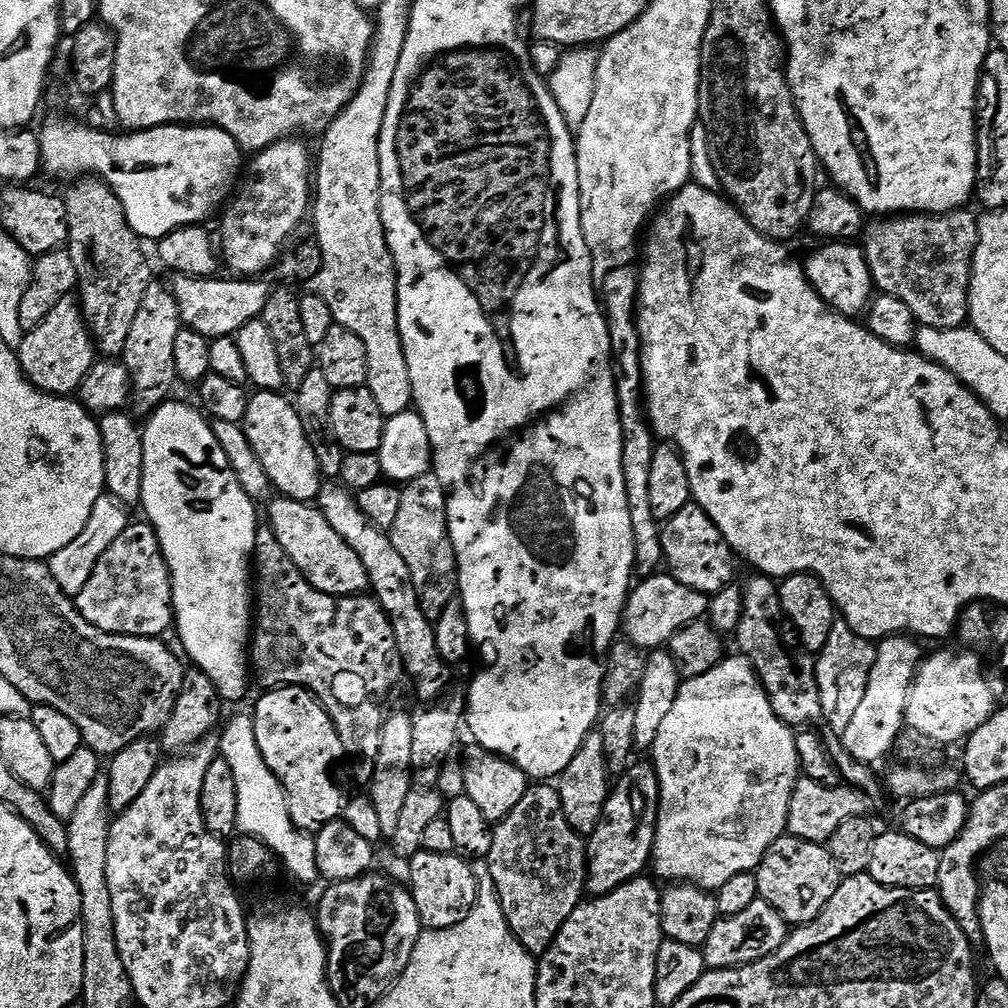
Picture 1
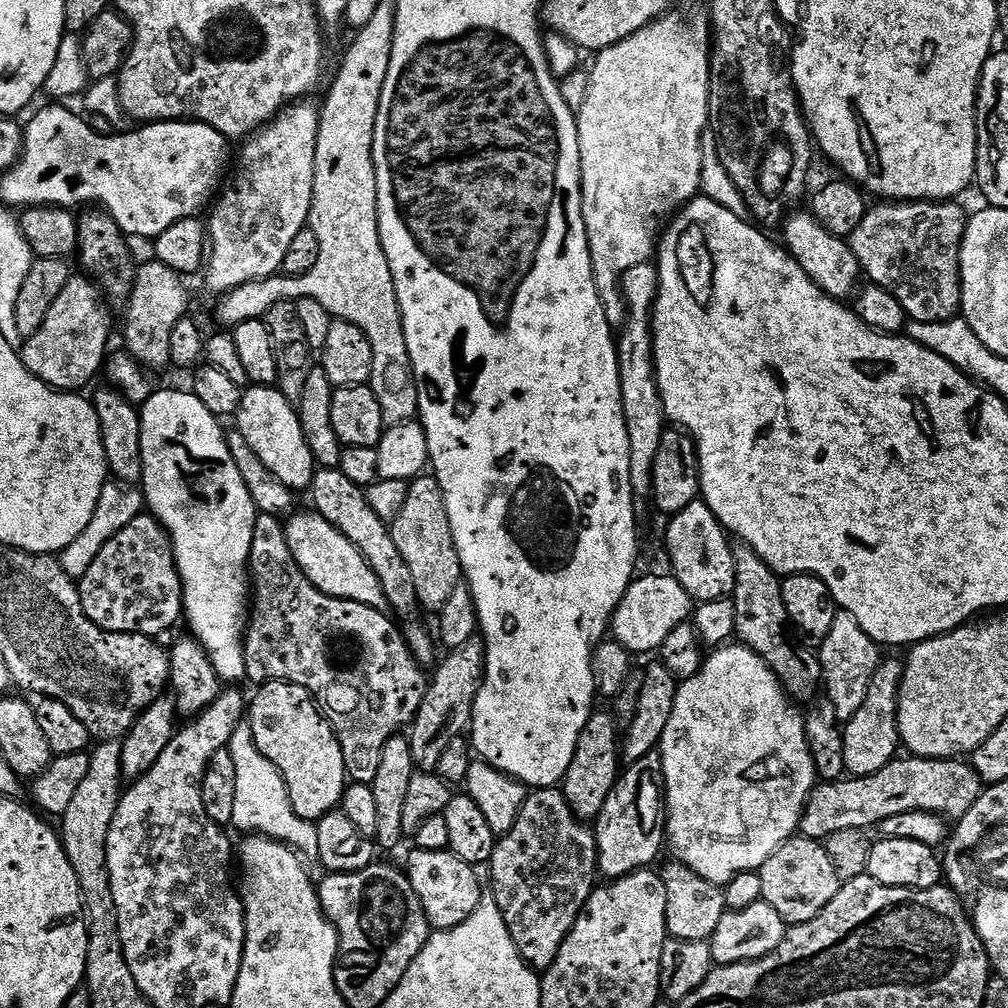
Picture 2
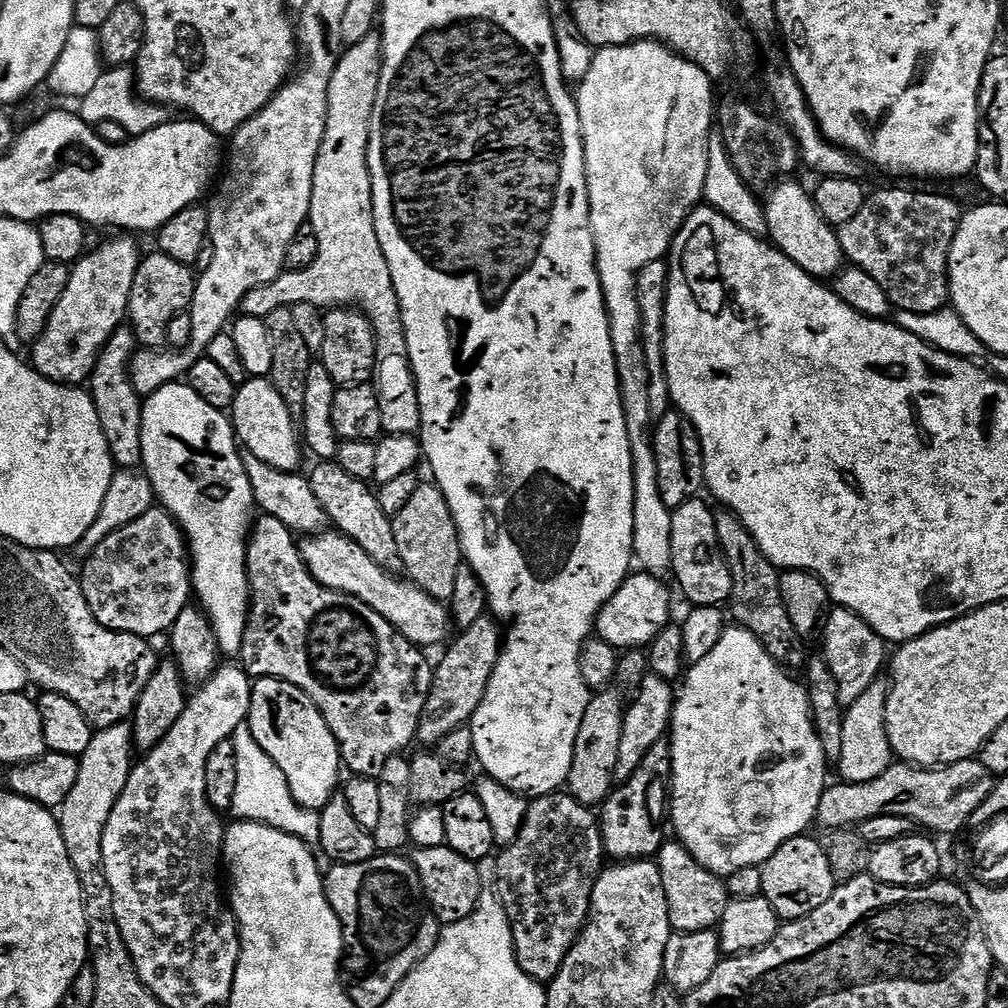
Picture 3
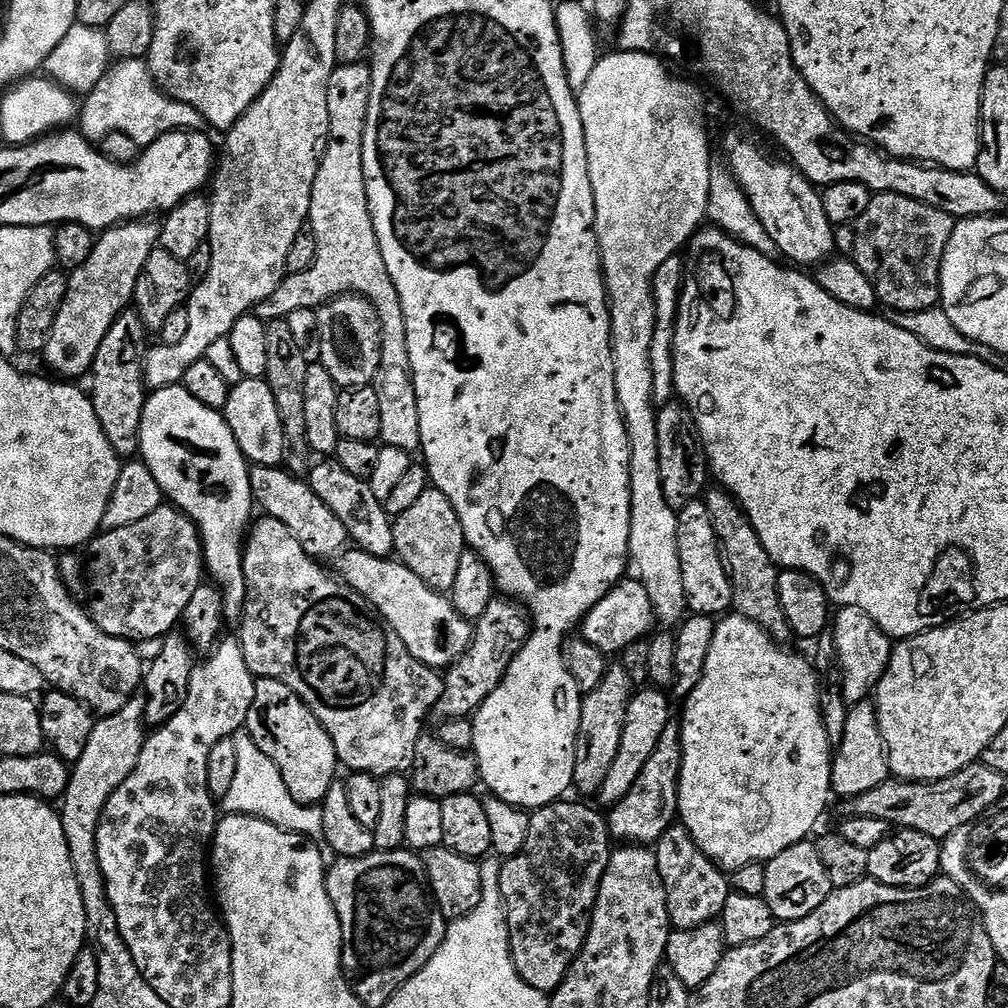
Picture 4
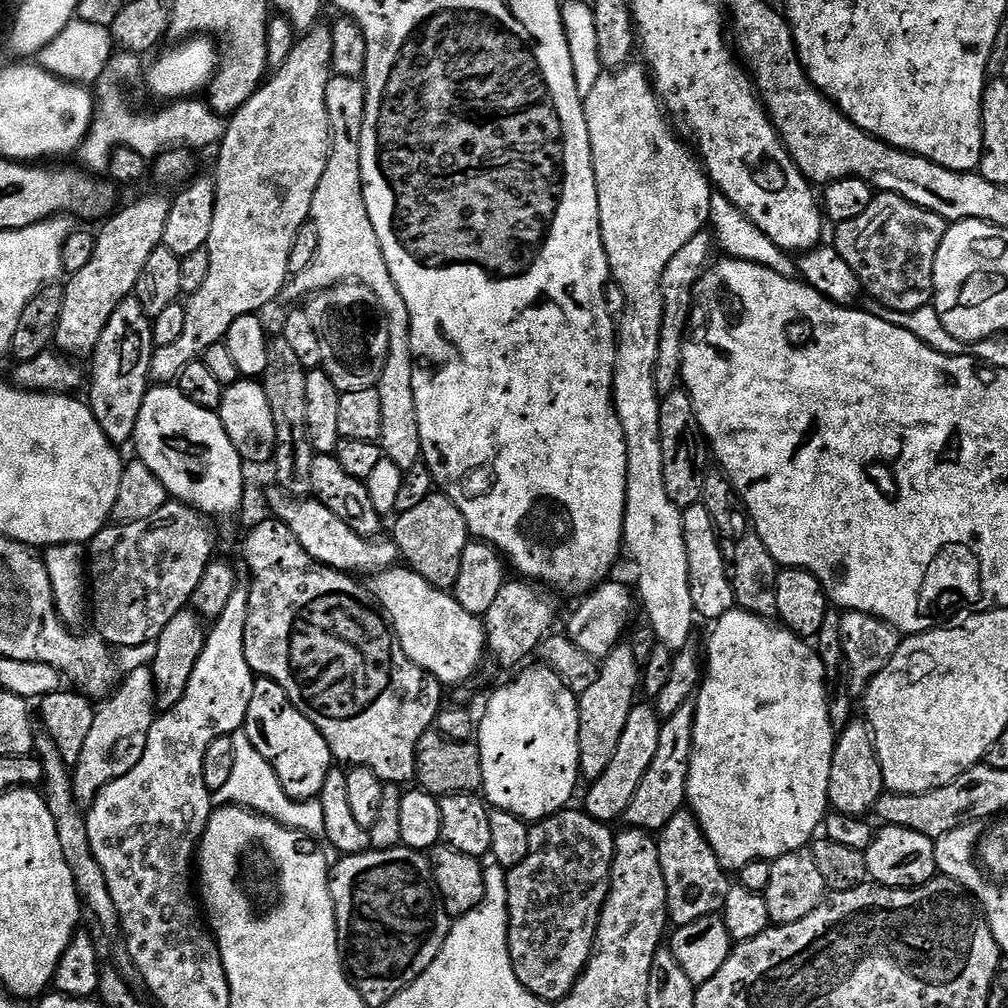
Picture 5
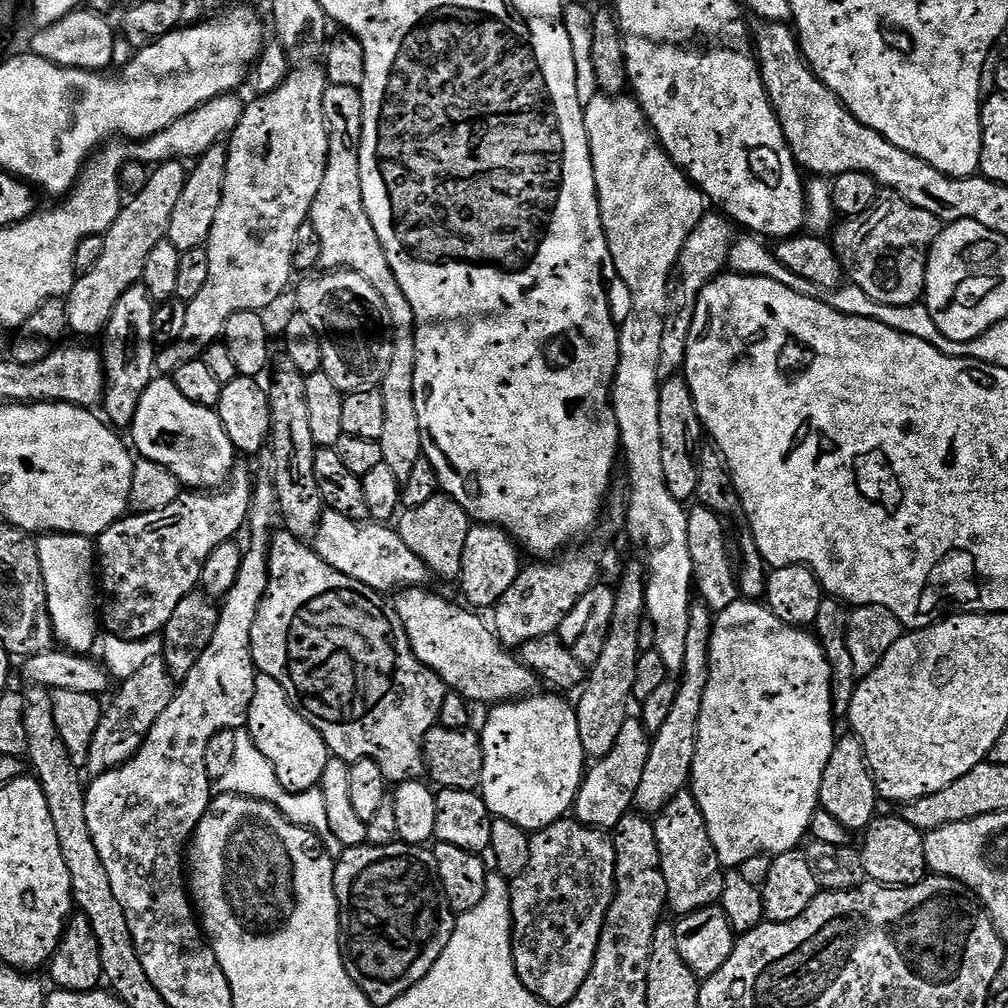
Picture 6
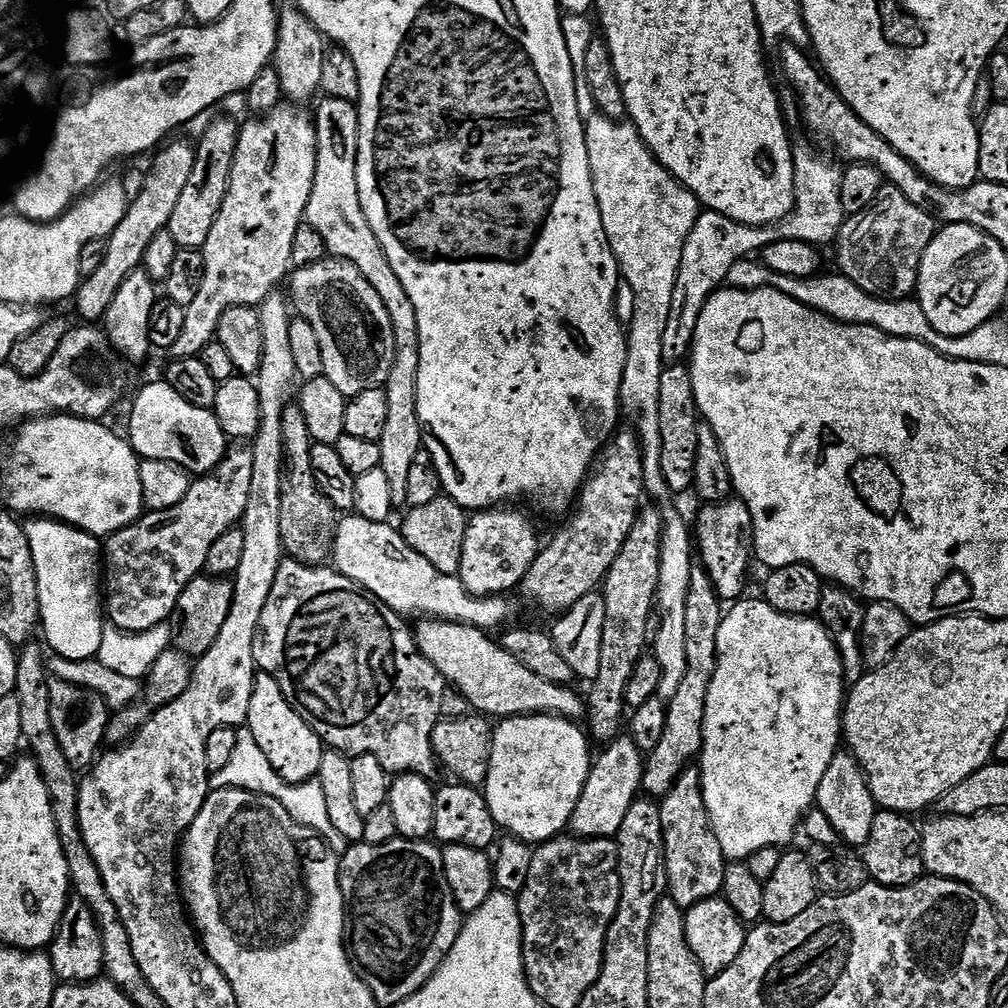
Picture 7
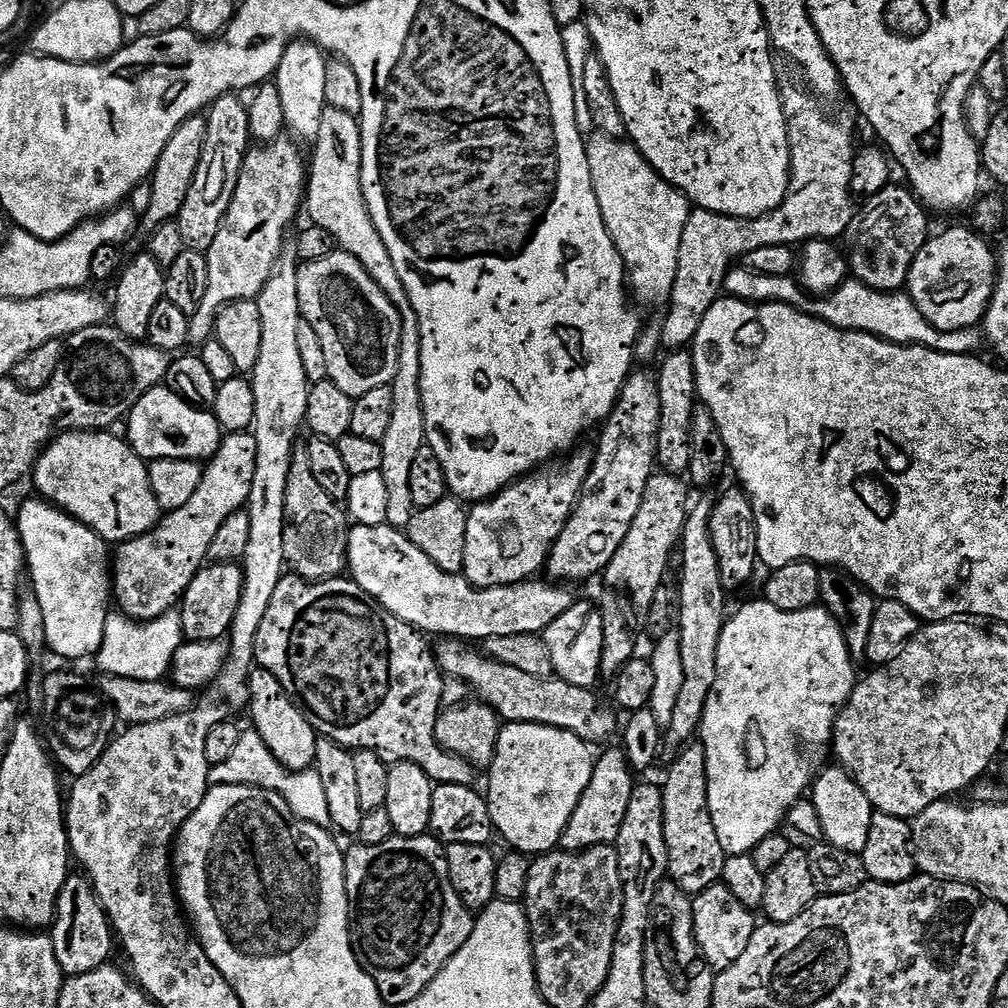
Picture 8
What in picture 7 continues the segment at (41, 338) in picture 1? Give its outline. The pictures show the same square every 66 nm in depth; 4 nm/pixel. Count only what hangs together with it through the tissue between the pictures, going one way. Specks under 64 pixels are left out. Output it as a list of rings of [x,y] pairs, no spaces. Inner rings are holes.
[[[187,139],[175,140],[165,143],[151,157],[152,168],[147,169],[146,186],[139,198],[130,204],[117,229],[108,237],[108,253],[106,258],[102,258],[102,266],[98,266],[94,274],[81,279],[80,288],[74,293],[76,312],[84,319],[81,321],[103,321],[106,310],[110,310],[110,302],[114,302],[114,294],[118,294],[118,286],[122,286],[122,282],[126,282],[126,278],[130,278],[130,274],[143,265],[150,242],[154,242],[154,238],[167,229],[170,214],[174,214],[174,209],[178,207],[178,198],[182,198],[182,190],[186,190],[186,182],[190,182],[196,161],[195,147],[191,143],[188,145]]]

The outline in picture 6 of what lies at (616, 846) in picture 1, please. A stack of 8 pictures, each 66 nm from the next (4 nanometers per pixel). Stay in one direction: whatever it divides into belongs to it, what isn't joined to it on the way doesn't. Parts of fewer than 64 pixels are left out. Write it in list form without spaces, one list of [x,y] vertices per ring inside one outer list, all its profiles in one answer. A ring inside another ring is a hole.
[[[702,602],[693,603],[690,610],[690,627],[686,637],[686,662],[683,672],[679,673],[674,707],[666,717],[662,730],[652,736],[650,758],[646,758],[646,770],[642,774],[642,782],[636,791],[635,811],[640,814],[658,814],[677,794],[689,787],[694,766],[694,754],[698,742],[698,722],[702,718],[702,698],[706,698],[706,682],[710,682],[710,642],[712,641],[712,625],[714,613]]]

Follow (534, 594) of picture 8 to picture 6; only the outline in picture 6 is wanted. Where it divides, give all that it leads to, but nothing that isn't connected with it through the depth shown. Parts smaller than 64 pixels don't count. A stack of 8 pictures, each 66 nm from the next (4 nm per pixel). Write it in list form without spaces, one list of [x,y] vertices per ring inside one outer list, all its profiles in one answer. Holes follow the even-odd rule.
[[[328,510],[320,517],[320,524],[316,527],[314,547],[316,553],[327,564],[334,566],[334,570],[338,570],[342,574],[346,574],[350,578],[370,586],[375,592],[388,594],[392,587],[400,590],[427,585],[429,583],[427,580],[430,580],[428,568],[418,558],[418,554],[414,554],[414,550],[410,550],[410,546],[406,546],[406,542],[402,542],[399,531],[395,527],[388,527],[392,526],[385,526],[380,522],[364,522],[359,524],[357,521],[346,518],[342,514]]]

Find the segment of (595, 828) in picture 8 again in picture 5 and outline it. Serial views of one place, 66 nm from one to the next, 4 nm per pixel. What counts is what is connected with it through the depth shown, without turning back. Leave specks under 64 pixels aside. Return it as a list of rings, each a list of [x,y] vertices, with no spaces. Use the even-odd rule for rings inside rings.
[[[651,703],[633,704],[630,718],[626,718],[626,730],[622,730],[622,738],[618,742],[618,750],[614,750],[614,762],[606,766],[602,778],[591,781],[589,788],[592,789],[584,796],[582,808],[589,816],[605,822],[619,821],[623,817],[630,806],[630,798],[634,798],[634,790],[638,790],[638,782],[642,782],[642,774],[646,774],[646,770],[650,770],[650,762],[654,762],[661,723],[662,718]]]

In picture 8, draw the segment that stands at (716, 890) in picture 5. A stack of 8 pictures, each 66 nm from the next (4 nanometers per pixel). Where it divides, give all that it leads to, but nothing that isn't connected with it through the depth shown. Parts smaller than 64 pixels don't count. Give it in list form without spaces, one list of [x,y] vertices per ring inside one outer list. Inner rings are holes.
[[[699,742],[689,743],[679,749],[676,761],[668,768],[668,777],[662,783],[664,794],[664,837],[668,851],[668,876],[671,883],[677,884],[681,890],[689,894],[705,892],[710,886],[721,883],[720,875],[724,869],[726,853],[722,842],[718,842],[718,830],[714,830],[714,822],[708,809],[708,775],[706,774],[706,754],[704,746]]]

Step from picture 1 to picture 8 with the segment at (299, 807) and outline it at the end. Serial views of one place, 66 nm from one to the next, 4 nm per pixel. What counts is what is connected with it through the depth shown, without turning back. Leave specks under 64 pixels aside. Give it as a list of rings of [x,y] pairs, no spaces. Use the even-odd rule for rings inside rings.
[[[257,667],[248,677],[248,699],[255,735],[266,742],[270,754],[288,772],[307,772],[316,762],[316,742],[318,733],[313,721],[302,711],[301,705],[266,669]]]

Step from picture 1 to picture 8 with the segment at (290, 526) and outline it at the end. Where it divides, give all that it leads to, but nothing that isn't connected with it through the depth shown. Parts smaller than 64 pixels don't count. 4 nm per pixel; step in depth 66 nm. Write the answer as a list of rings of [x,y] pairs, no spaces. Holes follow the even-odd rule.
[[[444,638],[439,641],[435,645],[434,651],[436,653],[436,662],[440,666],[441,672],[444,673],[445,677],[453,676],[454,678],[462,678],[464,681],[468,683],[469,689],[473,693],[476,692],[481,701],[485,704],[489,704],[489,706],[492,707],[492,709],[496,712],[497,716],[500,717],[501,721],[510,723],[510,724],[541,724],[542,726],[554,726],[558,730],[566,730],[570,734],[574,734],[578,738],[582,738],[589,744],[589,746],[597,746],[596,744],[603,745],[605,742],[603,740],[608,740],[611,738],[612,735],[617,735],[618,732],[618,724],[616,728],[616,716],[614,713],[611,712],[610,709],[607,708],[606,705],[604,705],[604,700],[600,696],[595,696],[597,693],[593,691],[593,689],[590,688],[583,688],[582,686],[574,686],[570,682],[566,682],[565,680],[559,679],[559,678],[549,678],[546,676],[535,676],[534,674],[522,674],[522,670],[514,670],[514,666],[506,666],[502,662],[498,662],[497,660],[493,660],[491,656],[487,654],[481,654],[479,651],[478,653],[475,652],[475,647],[469,646],[465,641],[458,640],[455,638]]]

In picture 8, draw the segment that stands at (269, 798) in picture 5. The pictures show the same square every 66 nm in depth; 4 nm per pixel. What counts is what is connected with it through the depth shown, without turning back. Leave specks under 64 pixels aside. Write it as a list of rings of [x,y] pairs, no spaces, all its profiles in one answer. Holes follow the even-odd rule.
[[[255,734],[245,735],[239,752],[235,752],[225,764],[217,764],[214,768],[214,780],[218,784],[248,784],[252,788],[271,788],[290,806],[290,810],[298,818],[310,822],[314,826],[332,828],[330,805],[326,802],[326,790],[322,787],[322,778],[314,770],[307,772],[288,772],[270,754],[266,742]]]

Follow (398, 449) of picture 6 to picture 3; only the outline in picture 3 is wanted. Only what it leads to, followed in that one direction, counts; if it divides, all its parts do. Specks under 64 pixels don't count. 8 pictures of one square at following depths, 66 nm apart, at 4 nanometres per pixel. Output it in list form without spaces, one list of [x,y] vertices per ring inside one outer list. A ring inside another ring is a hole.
[[[373,34],[362,38],[352,48],[344,48],[336,61],[336,69],[328,83],[328,117],[326,134],[318,150],[314,166],[314,186],[310,202],[310,231],[318,238],[318,258],[301,272],[280,273],[280,276],[266,286],[258,286],[246,294],[239,311],[245,316],[265,317],[279,308],[291,308],[293,304],[313,304],[321,310],[331,310],[347,306],[364,313],[372,329],[376,331],[376,374],[374,387],[378,394],[378,406],[382,410],[382,426],[390,436],[411,436],[420,431],[420,403],[416,379],[412,373],[412,363],[406,346],[406,330],[402,322],[402,309],[398,294],[394,290],[394,278],[390,278],[390,266],[382,254],[378,242],[376,223],[372,214],[372,183],[368,169],[368,138],[370,136],[370,114],[374,110],[374,98],[380,85],[382,53],[380,37]]]

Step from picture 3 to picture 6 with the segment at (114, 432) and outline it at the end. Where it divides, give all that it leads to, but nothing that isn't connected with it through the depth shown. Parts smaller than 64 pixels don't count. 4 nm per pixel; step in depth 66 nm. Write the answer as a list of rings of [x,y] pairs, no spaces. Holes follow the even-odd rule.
[[[143,283],[133,286],[118,298],[114,314],[102,333],[102,355],[104,358],[104,399],[103,415],[107,423],[117,430],[131,429],[138,402],[144,391],[149,388],[156,372],[156,353],[158,345],[154,342],[154,301],[144,289]]]

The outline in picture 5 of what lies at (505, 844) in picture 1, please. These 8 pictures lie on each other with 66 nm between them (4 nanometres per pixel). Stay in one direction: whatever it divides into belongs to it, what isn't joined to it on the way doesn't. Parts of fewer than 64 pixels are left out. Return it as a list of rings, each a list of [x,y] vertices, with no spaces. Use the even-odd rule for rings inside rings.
[[[569,806],[561,811],[555,812],[552,816],[547,816],[545,820],[535,821],[530,828],[530,850],[518,866],[507,869],[508,873],[508,949],[510,950],[510,962],[514,966],[514,974],[518,982],[530,994],[534,994],[539,1000],[555,1002],[566,998],[574,986],[574,982],[582,974],[582,970],[588,965],[588,960],[592,956],[592,943],[596,941],[596,927],[600,921],[600,911],[608,897],[610,882],[612,881],[612,859],[616,853],[616,837],[613,829],[603,820],[595,820],[583,810],[577,810]]]

